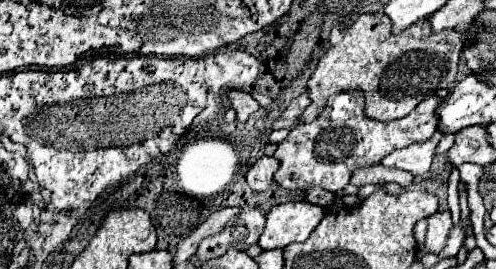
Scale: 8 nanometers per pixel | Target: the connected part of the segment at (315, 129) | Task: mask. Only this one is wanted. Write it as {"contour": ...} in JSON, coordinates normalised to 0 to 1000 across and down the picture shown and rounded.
{"contour":[[[692,338],[683,353],[667,353],[655,413],[631,457],[595,465],[583,487],[583,509],[558,539],[554,591],[563,591],[567,621],[554,643],[554,673],[587,710],[651,695],[675,717],[704,688],[716,628],[764,613],[768,591],[788,561],[861,524],[885,465],[877,413],[893,368],[881,353],[861,361],[825,428],[784,457],[744,442],[732,413],[732,375],[728,338]]]}

